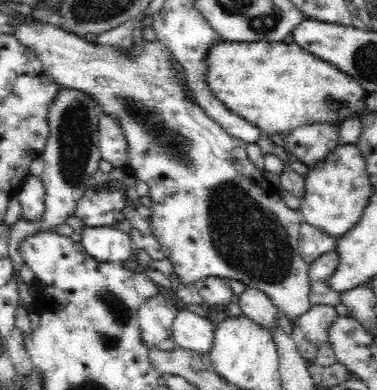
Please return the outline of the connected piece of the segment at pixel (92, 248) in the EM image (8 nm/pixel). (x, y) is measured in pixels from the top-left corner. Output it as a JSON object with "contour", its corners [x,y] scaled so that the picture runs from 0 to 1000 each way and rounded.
{"contour":[[[225,579],[215,597],[215,623],[231,651],[263,672],[318,677],[361,649],[350,613],[332,592],[281,579]]]}

